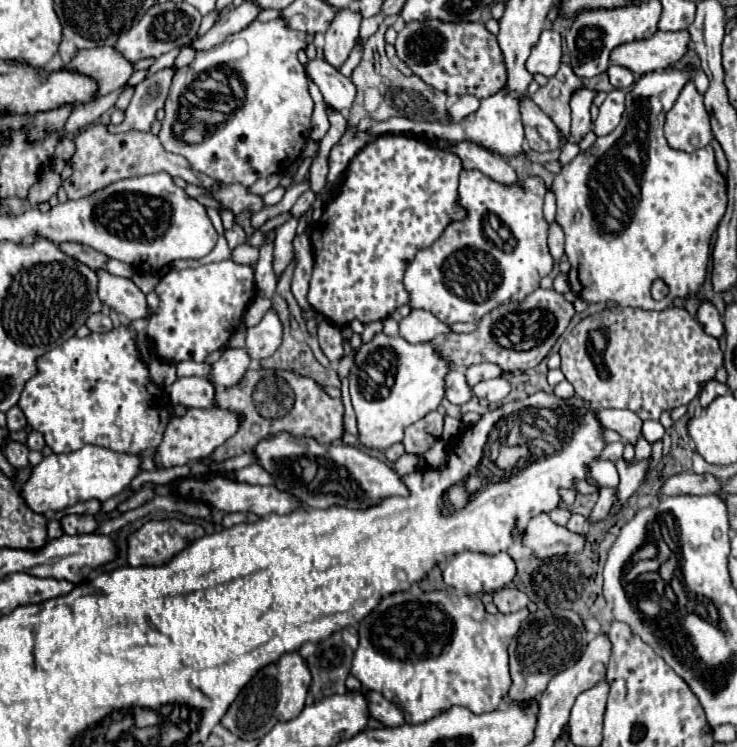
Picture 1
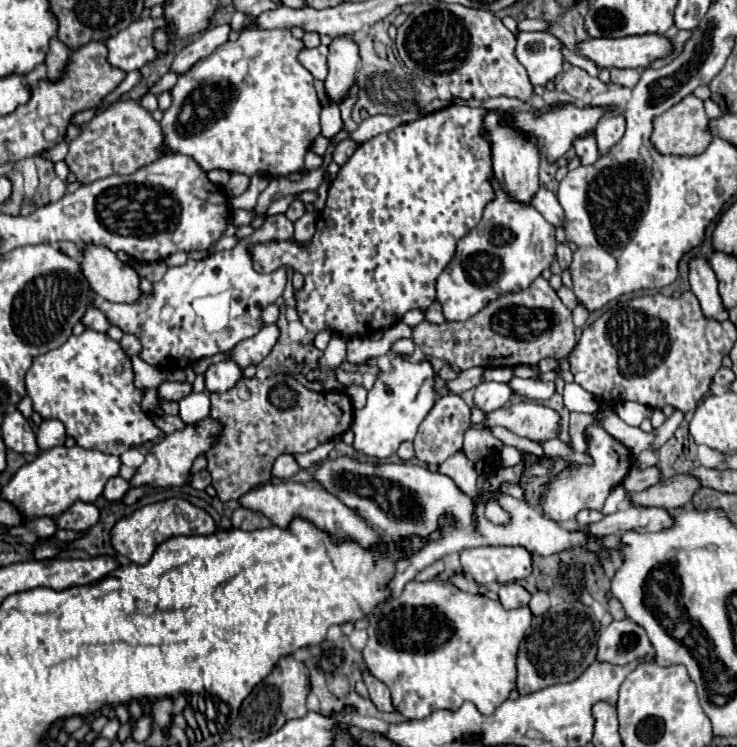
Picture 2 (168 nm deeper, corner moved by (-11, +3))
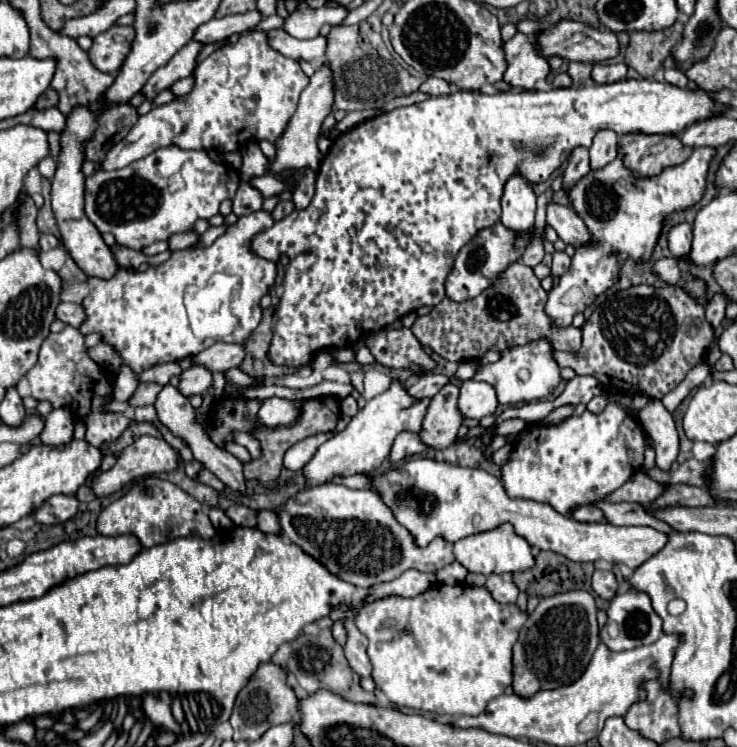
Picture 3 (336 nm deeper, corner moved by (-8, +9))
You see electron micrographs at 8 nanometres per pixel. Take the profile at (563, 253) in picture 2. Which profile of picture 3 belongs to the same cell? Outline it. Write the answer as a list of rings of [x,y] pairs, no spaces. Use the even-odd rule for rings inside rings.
[[[557,253],[553,255],[553,265],[551,265],[551,277],[561,277],[571,265],[571,259],[567,257],[567,253]]]

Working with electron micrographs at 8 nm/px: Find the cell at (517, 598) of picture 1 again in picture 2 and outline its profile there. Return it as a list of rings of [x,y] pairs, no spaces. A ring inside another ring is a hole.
[[[506,583],[500,585],[500,603],[504,605],[504,609],[518,609],[530,603],[530,593],[520,585],[520,583]]]

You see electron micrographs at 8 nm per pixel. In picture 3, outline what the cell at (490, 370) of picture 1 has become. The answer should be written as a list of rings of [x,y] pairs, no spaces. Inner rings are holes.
[[[425,373],[417,383],[409,385],[407,391],[413,399],[425,399],[425,397],[435,397],[435,393],[449,383],[451,379],[447,375],[439,375],[439,373]]]

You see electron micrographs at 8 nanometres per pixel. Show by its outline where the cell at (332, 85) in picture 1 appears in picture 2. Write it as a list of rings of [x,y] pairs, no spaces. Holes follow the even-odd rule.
[[[320,45],[316,49],[304,49],[298,59],[314,75],[314,79],[324,81],[324,77],[328,75],[328,47]]]

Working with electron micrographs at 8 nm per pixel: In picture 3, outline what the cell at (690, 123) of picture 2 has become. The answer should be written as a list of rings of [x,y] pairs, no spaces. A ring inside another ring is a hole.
[[[623,135],[617,149],[633,177],[655,177],[665,167],[681,165],[691,155],[691,149],[681,145],[679,135]]]

